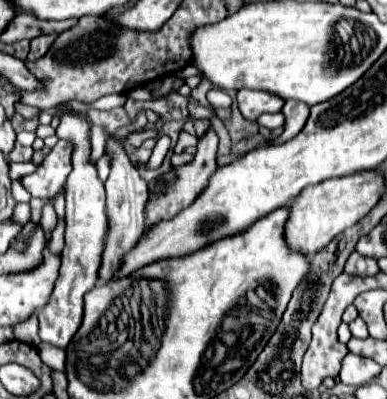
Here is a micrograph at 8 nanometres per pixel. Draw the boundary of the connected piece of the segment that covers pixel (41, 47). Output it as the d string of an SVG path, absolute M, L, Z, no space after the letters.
M43 35L31 41L31 51L27 55L27 61L37 61L39 57L43 57L47 53L47 49L51 47L51 43L55 41L57 35Z

